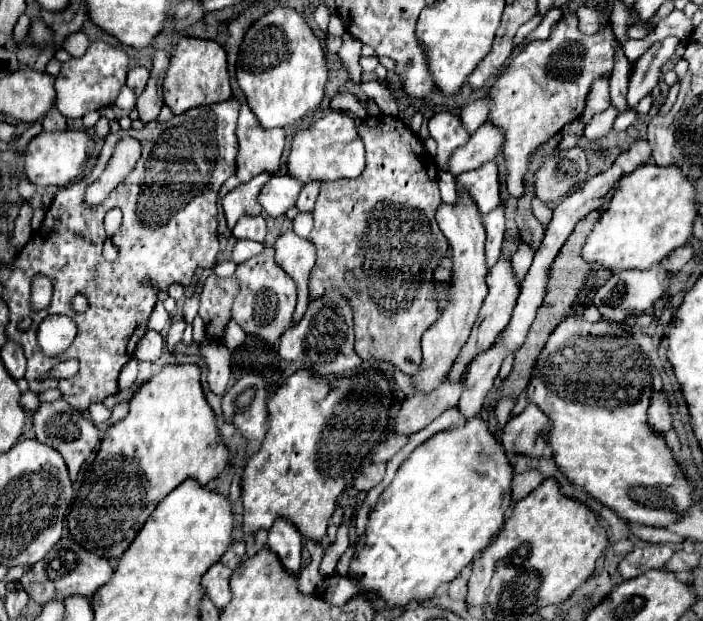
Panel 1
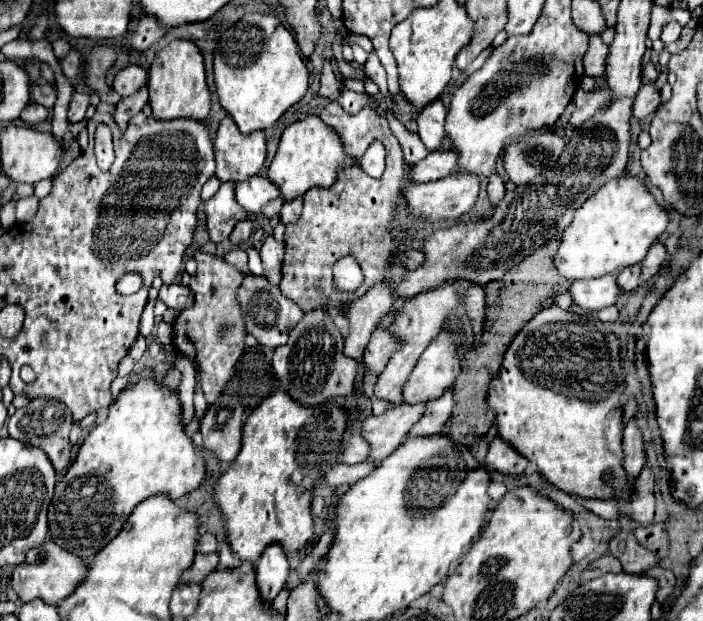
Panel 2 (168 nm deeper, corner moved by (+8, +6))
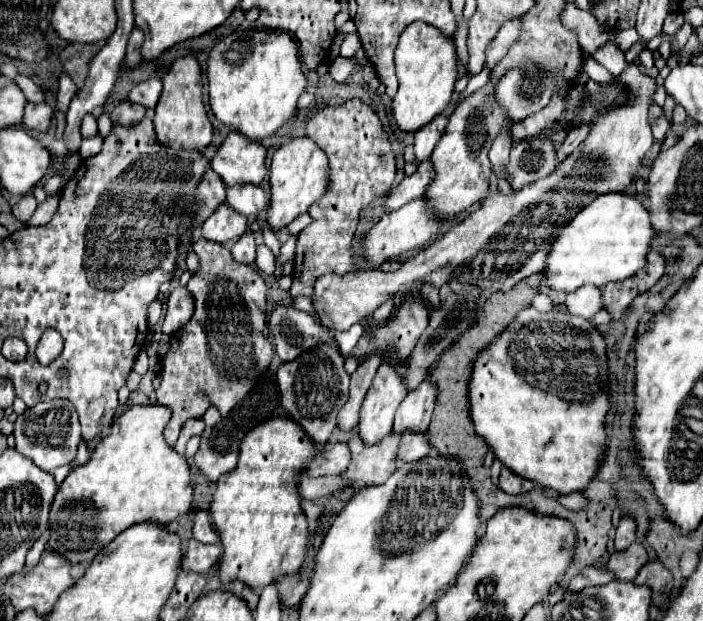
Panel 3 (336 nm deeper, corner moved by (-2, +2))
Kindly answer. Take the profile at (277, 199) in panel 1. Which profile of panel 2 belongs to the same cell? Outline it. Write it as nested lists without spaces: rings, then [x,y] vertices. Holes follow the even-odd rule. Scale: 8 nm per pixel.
[[[251,176],[249,180],[243,180],[235,188],[237,202],[249,212],[259,214],[263,206],[267,206],[271,200],[279,198],[279,188],[267,178],[267,176]]]

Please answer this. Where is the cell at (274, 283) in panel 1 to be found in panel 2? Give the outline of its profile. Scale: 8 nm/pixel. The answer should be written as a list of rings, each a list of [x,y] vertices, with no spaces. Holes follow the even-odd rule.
[[[251,272],[243,274],[243,284],[241,290],[237,292],[237,302],[245,320],[247,334],[255,336],[261,346],[269,346],[269,348],[277,348],[279,344],[285,344],[289,330],[295,328],[295,324],[301,320],[303,314],[303,310],[297,304],[293,304],[293,300],[281,296],[279,286],[273,286],[265,276],[255,276]]]

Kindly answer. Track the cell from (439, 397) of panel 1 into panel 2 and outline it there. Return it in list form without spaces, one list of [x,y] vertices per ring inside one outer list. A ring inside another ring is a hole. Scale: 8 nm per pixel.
[[[391,404],[381,416],[369,416],[363,422],[363,438],[371,444],[369,460],[381,462],[409,434],[409,428],[425,414],[425,404]]]

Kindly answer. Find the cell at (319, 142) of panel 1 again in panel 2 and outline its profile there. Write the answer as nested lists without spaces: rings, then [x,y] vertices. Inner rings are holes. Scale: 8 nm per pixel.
[[[307,116],[305,120],[299,120],[285,128],[267,176],[279,184],[281,196],[285,200],[291,200],[305,194],[313,186],[331,186],[337,180],[337,174],[349,166],[353,166],[353,160],[345,152],[337,130],[325,126],[319,116]]]

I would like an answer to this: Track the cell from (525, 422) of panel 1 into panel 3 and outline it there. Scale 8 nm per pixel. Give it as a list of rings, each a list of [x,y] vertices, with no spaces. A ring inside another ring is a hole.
[[[503,468],[501,476],[499,476],[499,488],[507,494],[525,494],[525,492],[531,492],[535,488],[535,482],[525,480],[525,478],[513,474],[511,470]]]

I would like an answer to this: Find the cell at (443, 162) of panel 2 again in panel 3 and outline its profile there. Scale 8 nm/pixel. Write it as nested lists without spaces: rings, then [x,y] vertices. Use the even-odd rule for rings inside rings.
[[[421,162],[415,174],[403,178],[403,182],[387,194],[387,198],[383,202],[385,212],[395,212],[403,204],[423,196],[423,192],[427,190],[431,180],[433,180],[433,168],[431,168],[431,164],[429,162]]]

